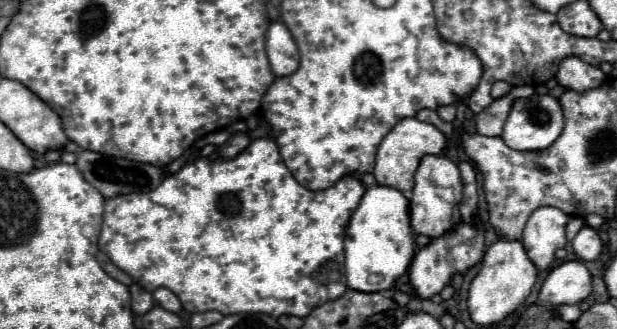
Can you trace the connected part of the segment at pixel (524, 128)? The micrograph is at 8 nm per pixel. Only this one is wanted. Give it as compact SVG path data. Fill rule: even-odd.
M531 95L527 99L515 99L511 113L505 121L501 139L517 151L541 151L547 149L563 131L561 103L551 95Z

